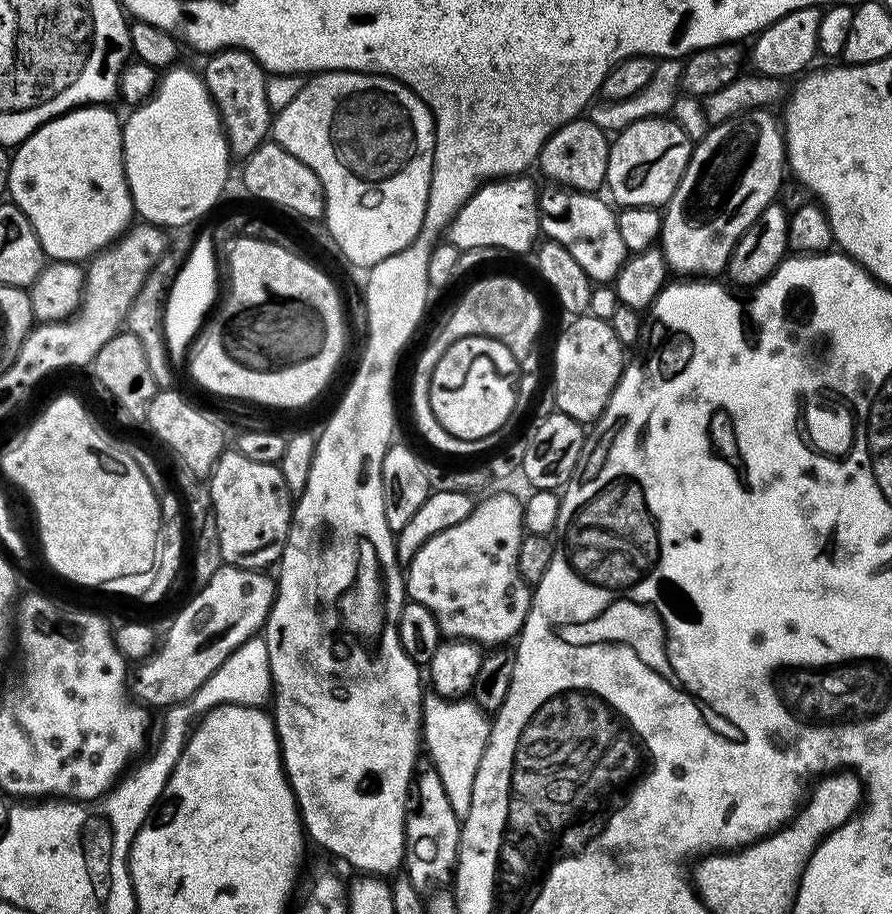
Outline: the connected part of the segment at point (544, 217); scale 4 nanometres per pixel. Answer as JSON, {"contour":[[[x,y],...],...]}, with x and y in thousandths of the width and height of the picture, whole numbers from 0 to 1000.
{"contour":[[[614,204],[603,214],[605,252],[615,264],[633,270],[664,309],[677,313],[689,307],[706,277],[693,253],[687,224],[680,218],[672,219],[670,216],[663,210],[647,210],[643,206]]]}

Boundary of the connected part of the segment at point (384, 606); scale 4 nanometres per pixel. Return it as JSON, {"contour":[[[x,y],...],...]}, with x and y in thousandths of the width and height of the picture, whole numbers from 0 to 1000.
{"contour":[[[428,392],[427,394],[417,394],[411,396],[399,407],[399,412],[395,416],[395,421],[386,429],[386,434],[377,442],[377,447],[372,451],[372,456],[368,460],[368,465],[363,468],[363,474],[358,475],[353,482],[353,495],[350,501],[350,509],[348,510],[348,519],[345,526],[341,533],[341,537],[335,539],[334,546],[331,548],[327,558],[327,574],[323,581],[323,591],[318,595],[318,605],[315,606],[312,614],[312,623],[314,621],[314,630],[312,629],[312,638],[309,640],[309,658],[305,660],[305,666],[300,673],[300,679],[296,682],[294,688],[294,699],[298,702],[298,711],[303,720],[303,737],[305,739],[305,747],[307,749],[307,770],[309,766],[309,779],[307,778],[307,787],[309,789],[309,805],[314,810],[314,828],[318,832],[318,847],[323,851],[323,858],[327,861],[327,867],[332,870],[332,880],[336,884],[336,896],[341,904],[344,918],[350,919],[354,923],[360,923],[368,932],[373,932],[381,941],[387,941],[395,950],[400,950],[399,954],[404,956],[411,956],[414,958],[423,958],[427,961],[438,960],[441,956],[450,953],[453,943],[453,905],[455,904],[455,891],[457,889],[457,877],[460,868],[464,862],[464,846],[467,844],[469,835],[466,836],[466,826],[472,826],[473,823],[473,756],[471,757],[471,740],[473,744],[472,732],[460,720],[460,716],[455,716],[455,711],[451,711],[451,702],[446,698],[446,676],[451,672],[453,662],[455,660],[455,630],[451,625],[451,618],[446,609],[444,609],[444,589],[437,580],[437,575],[433,575],[433,558],[430,557],[430,542],[428,540],[428,505],[433,492],[441,485],[439,472],[444,468],[444,446],[439,443],[439,410],[444,407],[444,398],[437,392]]]}

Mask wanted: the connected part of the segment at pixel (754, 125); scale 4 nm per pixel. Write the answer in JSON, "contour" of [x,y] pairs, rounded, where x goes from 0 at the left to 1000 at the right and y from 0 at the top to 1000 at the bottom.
{"contour":[[[855,117],[845,119],[844,123],[834,123],[830,127],[821,127],[814,133],[797,137],[794,146],[783,154],[779,154],[776,172],[769,182],[769,186],[765,190],[765,195],[760,199],[760,204],[756,208],[756,212],[749,218],[747,226],[742,232],[742,244],[740,246],[740,260],[738,270],[743,276],[750,294],[754,299],[763,298],[767,304],[803,304],[803,302],[813,296],[816,292],[816,283],[823,274],[823,269],[827,265],[827,260],[832,260],[832,256],[836,256],[836,252],[848,242],[850,234],[854,234],[854,230],[859,230],[859,225],[863,225],[871,218],[870,214],[874,210],[874,205],[879,201],[879,188],[881,193],[881,163],[879,160],[879,142],[873,130],[870,131],[864,127],[864,121],[858,120]]]}

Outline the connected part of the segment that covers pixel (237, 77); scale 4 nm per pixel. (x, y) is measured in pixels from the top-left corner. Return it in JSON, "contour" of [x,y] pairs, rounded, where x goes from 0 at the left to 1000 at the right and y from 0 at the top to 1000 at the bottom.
{"contour":[[[248,53],[232,62],[226,73],[229,93],[238,104],[238,111],[247,125],[256,164],[261,172],[276,173],[289,164],[300,152],[305,142],[307,119],[298,112],[298,94],[302,84],[275,53]]]}

